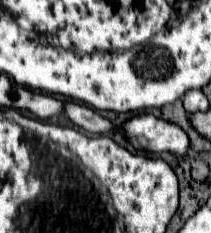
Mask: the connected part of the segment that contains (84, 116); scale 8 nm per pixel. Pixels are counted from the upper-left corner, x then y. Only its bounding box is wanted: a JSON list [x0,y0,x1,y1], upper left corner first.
[66,102,124,134]

